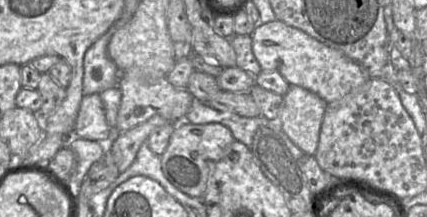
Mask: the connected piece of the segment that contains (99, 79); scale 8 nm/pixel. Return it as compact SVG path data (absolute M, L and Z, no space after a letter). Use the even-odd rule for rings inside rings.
M111 31L100 37L85 53L83 94L100 94L118 86L121 73L107 54Z

